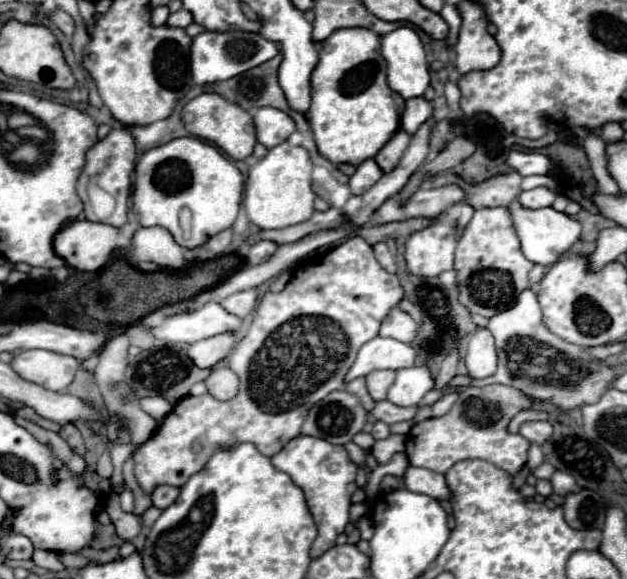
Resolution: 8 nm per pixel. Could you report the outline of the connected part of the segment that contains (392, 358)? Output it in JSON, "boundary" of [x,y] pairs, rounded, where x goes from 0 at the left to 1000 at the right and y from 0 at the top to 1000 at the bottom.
{"boundary":[[[600,580],[574,601],[568,625],[552,646],[552,660],[587,649],[596,639],[654,636],[660,629],[660,618],[663,618],[663,604],[654,594]]]}

